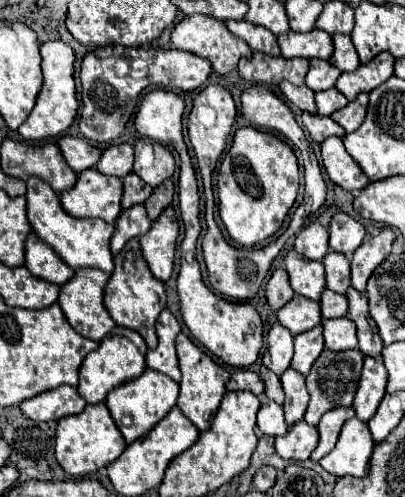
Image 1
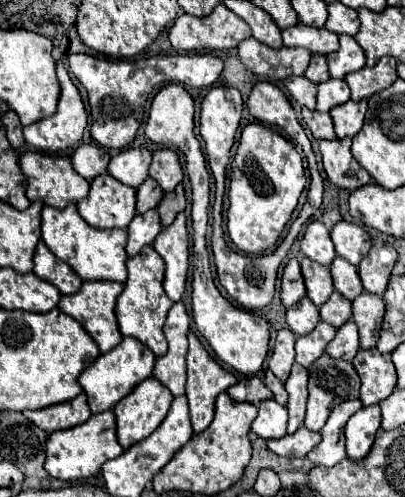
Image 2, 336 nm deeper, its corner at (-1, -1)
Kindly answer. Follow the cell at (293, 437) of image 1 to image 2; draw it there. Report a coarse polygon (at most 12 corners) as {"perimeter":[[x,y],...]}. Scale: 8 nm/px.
{"perimeter":[[300,427],[292,435],[268,439],[282,457],[306,457],[320,433]]}

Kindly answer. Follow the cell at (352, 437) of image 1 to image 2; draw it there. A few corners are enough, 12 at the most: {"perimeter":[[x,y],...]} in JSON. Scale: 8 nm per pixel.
{"perimeter":[[362,407],[344,429],[348,457],[364,459],[380,429],[380,407]]}

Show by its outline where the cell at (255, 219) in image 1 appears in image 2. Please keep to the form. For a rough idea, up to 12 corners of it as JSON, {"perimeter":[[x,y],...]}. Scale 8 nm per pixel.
{"perimeter":[[242,129],[228,233],[252,255],[274,249],[306,175],[290,141]]}

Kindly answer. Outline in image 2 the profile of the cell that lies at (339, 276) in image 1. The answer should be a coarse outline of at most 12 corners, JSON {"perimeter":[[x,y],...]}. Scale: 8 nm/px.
{"perimeter":[[336,257],[330,265],[336,291],[354,301],[364,291],[358,267]]}

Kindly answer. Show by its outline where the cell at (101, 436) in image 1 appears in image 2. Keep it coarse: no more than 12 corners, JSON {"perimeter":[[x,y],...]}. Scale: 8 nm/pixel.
{"perimeter":[[104,411],[46,441],[44,469],[60,481],[96,475],[122,455]]}

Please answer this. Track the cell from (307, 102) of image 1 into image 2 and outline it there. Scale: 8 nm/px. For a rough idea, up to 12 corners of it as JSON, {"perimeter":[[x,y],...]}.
{"perimeter":[[286,77],[298,105],[316,109],[316,85],[306,77]]}

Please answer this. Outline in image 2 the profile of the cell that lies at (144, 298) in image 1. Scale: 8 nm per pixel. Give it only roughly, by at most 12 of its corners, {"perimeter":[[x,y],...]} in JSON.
{"perimeter":[[150,245],[130,257],[116,305],[120,331],[168,351],[162,333],[174,301]]}

